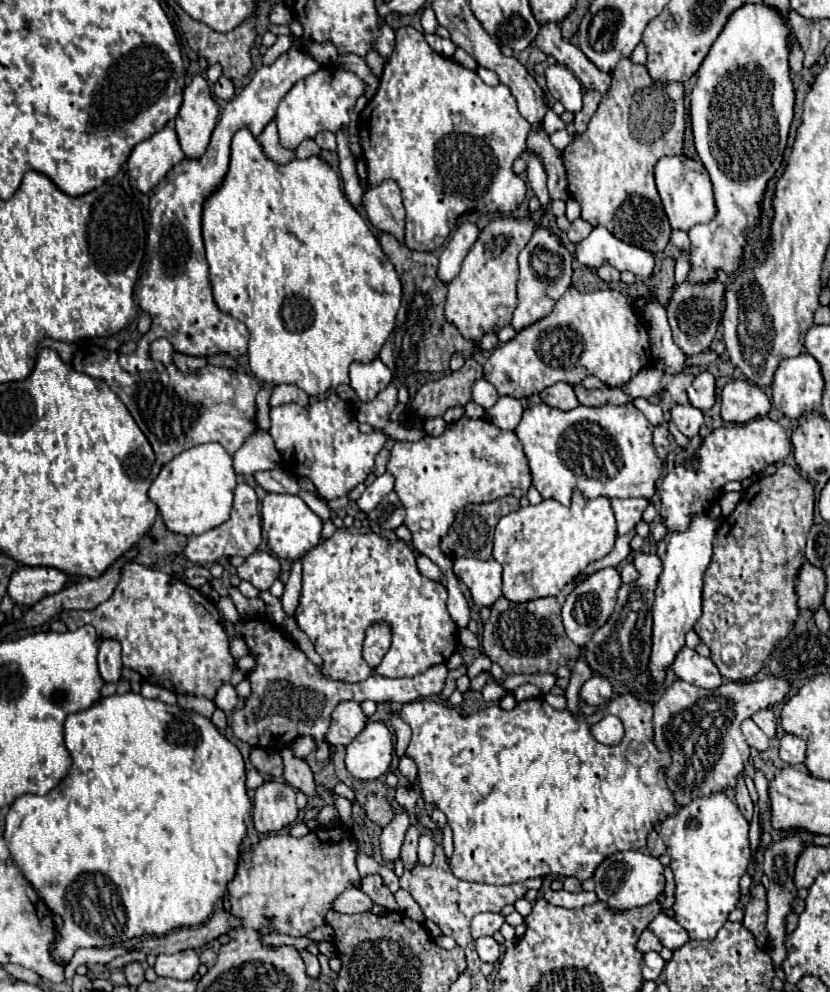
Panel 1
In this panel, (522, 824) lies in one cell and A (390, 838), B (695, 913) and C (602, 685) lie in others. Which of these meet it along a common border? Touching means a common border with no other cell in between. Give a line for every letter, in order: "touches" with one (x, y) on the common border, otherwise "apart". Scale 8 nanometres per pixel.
A: apart
B: touches (670, 815)
C: touches (607, 704)

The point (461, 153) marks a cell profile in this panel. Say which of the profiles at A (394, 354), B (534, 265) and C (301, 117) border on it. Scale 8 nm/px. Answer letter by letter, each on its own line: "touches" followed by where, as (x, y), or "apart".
A: touches (417, 250)
B: apart
C: touches (359, 136)

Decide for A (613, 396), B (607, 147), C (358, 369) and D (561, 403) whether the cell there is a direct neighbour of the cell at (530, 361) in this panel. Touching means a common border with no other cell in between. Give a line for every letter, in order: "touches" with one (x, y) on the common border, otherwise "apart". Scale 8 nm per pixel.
A: touches (613, 388)
B: apart
C: apart
D: touches (554, 384)

